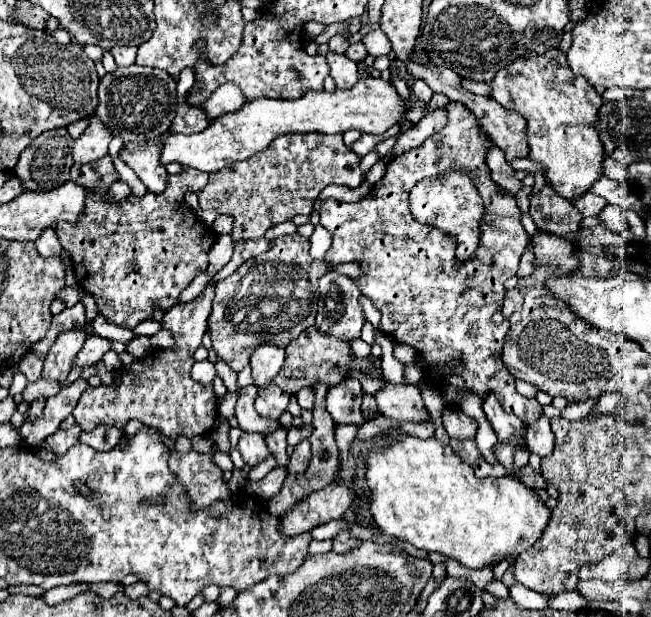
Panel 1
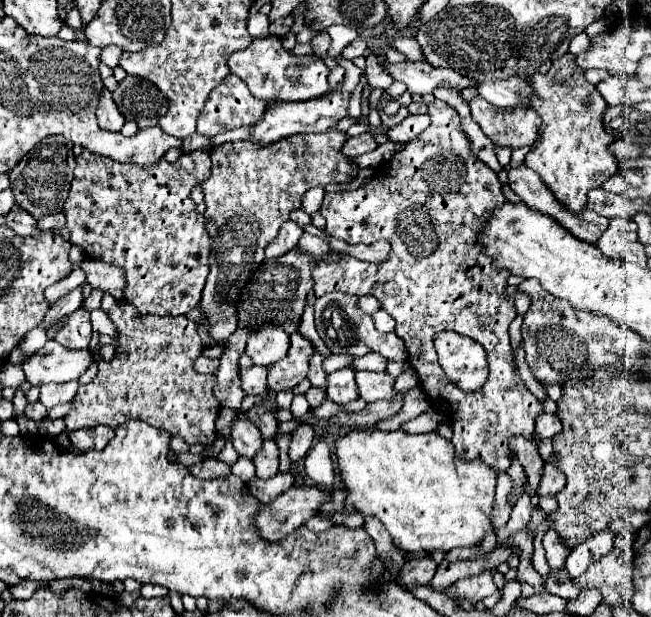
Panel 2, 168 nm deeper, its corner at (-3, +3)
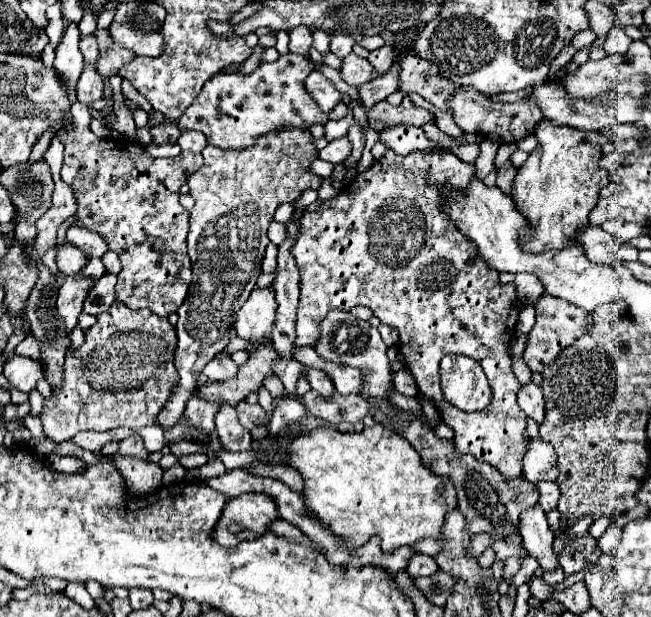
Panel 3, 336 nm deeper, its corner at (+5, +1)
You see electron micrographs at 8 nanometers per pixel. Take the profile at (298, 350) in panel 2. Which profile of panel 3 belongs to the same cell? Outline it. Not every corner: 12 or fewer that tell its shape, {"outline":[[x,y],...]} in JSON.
{"outline":[[274,347],[254,351],[230,383],[200,387],[206,399],[240,403],[276,375]]}

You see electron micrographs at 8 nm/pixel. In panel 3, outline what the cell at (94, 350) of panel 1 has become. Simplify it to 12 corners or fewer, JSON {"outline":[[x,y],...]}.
{"outline":[[14,355],[4,363],[6,379],[30,393],[46,371],[40,359]]}

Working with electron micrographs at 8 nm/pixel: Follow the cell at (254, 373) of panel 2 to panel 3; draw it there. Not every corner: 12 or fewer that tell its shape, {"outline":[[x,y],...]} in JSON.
{"outline":[[216,355],[202,371],[210,381],[236,377],[238,365]]}

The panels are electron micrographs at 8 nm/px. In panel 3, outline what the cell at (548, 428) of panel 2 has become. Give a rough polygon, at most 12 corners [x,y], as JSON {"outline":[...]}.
{"outline":[[524,385],[518,405],[528,419],[546,419],[546,401],[538,385]]}

